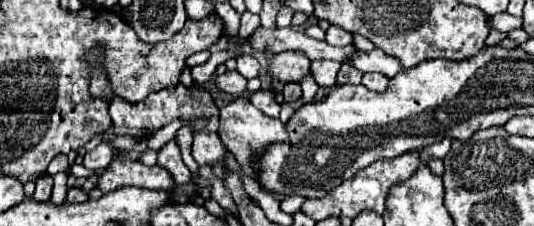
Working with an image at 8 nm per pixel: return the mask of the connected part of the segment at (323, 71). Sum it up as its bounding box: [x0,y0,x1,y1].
[311,60,341,88]

